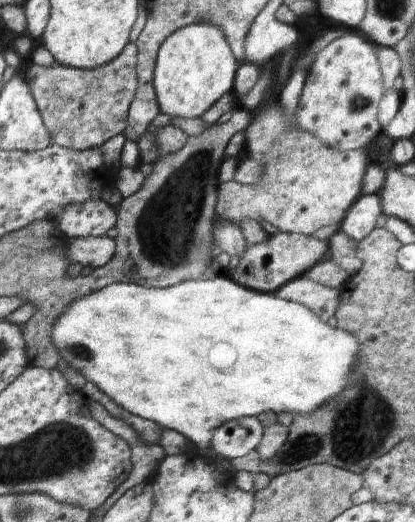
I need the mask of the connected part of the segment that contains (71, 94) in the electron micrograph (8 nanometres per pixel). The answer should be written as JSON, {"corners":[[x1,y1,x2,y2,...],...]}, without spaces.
{"corners":[[127,43,112,61,92,69,33,63,26,73,26,81,52,144,71,150,100,148,105,141,125,130,127,113,137,88,137,45]]}

